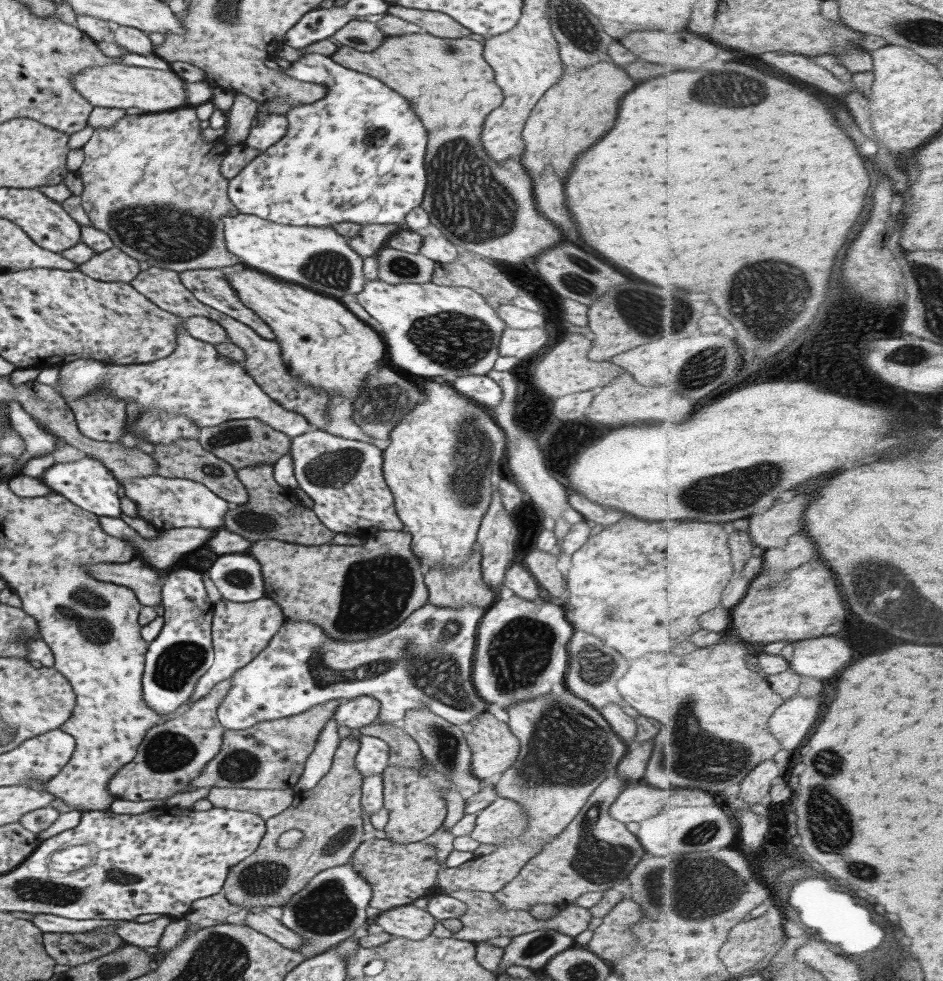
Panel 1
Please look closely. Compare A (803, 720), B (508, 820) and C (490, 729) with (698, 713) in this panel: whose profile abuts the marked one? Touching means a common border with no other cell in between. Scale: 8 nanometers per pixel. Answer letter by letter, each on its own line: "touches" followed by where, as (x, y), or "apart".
A: touches (770, 728)
B: apart
C: apart

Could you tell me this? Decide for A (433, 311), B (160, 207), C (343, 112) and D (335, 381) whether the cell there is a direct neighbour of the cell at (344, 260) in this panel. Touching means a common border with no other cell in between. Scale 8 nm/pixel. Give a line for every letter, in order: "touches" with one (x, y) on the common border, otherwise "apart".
A: touches (362, 288)
B: touches (222, 236)
C: touches (281, 223)
D: touches (290, 282)

